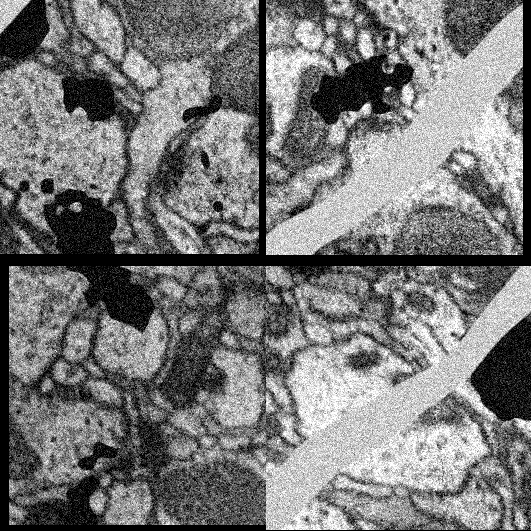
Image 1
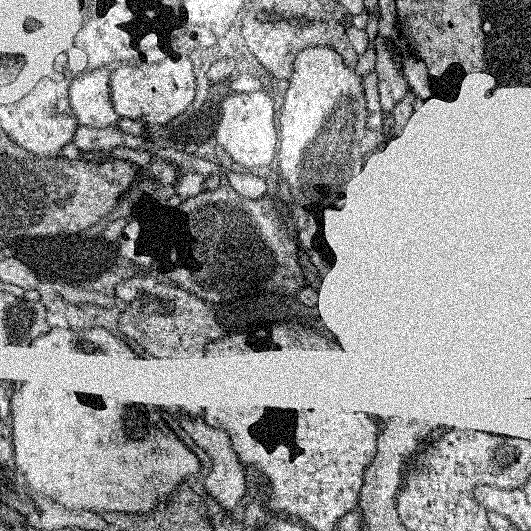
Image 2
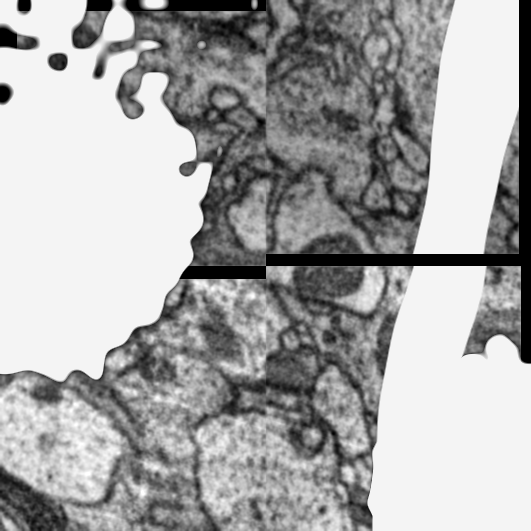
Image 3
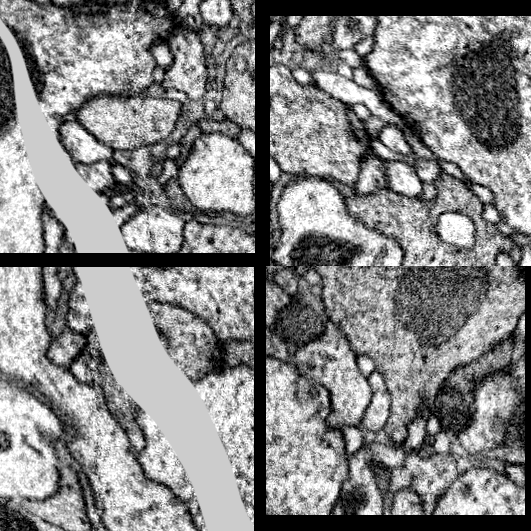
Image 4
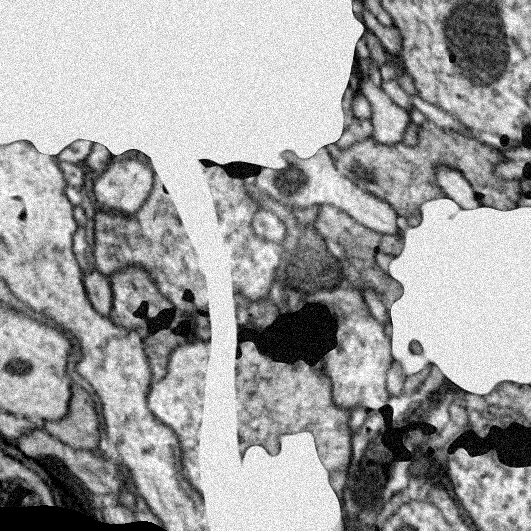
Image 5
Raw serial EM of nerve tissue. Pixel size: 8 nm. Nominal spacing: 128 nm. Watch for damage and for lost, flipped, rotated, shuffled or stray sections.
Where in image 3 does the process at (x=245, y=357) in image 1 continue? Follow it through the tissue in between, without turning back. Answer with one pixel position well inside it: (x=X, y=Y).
(x=265, y=221)

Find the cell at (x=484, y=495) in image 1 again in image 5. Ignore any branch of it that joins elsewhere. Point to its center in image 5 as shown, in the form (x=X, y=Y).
(x=81, y=432)

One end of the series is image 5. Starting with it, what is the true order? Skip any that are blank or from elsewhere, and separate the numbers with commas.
5, 4, 3, 2, 1

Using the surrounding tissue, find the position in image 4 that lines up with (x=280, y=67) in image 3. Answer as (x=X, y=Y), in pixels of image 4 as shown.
(x=239, y=41)

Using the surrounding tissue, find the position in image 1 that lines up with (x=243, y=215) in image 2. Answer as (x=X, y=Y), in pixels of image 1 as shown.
(x=228, y=471)

